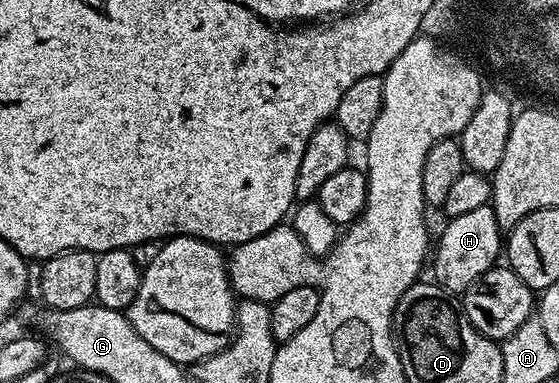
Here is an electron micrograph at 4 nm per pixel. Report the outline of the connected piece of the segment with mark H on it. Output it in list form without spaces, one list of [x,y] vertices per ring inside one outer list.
[[[487,205],[473,213],[464,213],[445,224],[432,251],[433,278],[451,293],[464,293],[481,275],[499,262],[504,247],[504,232],[499,229],[493,206]]]

